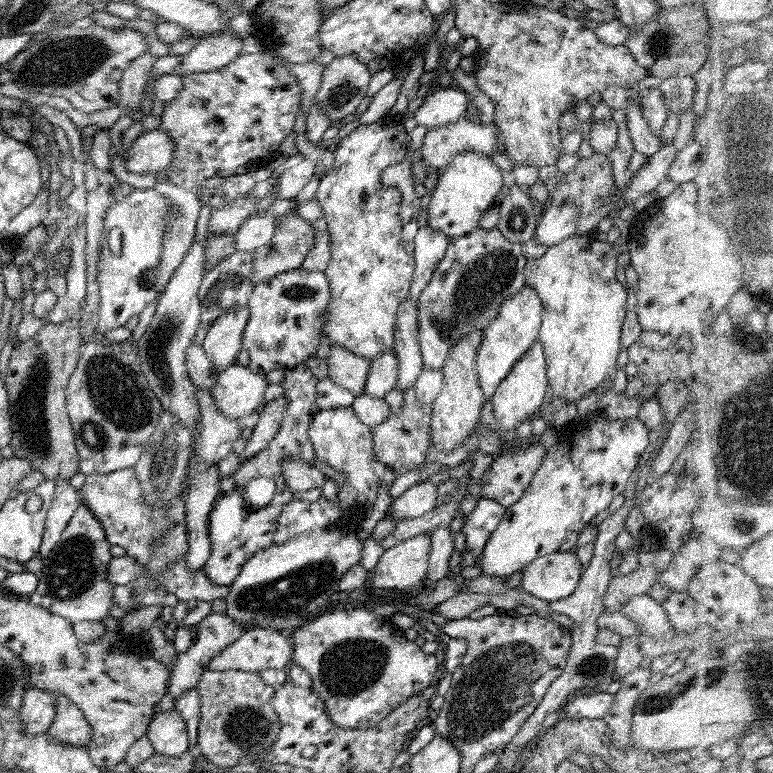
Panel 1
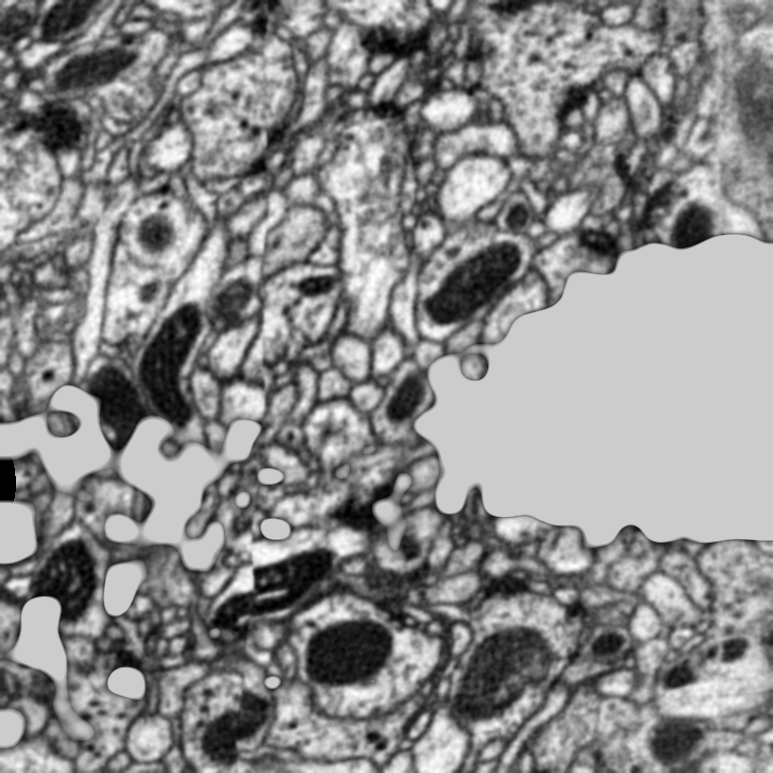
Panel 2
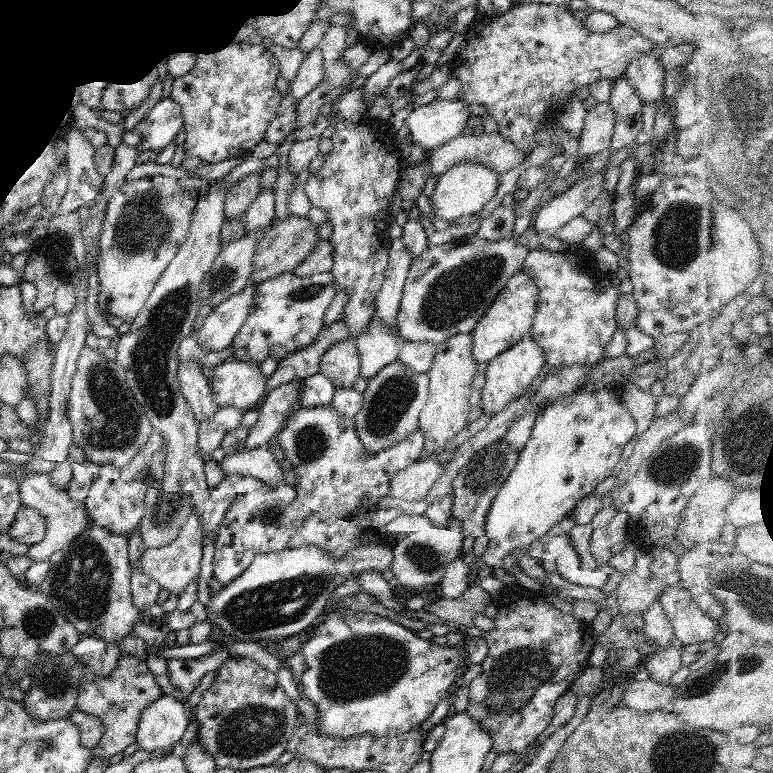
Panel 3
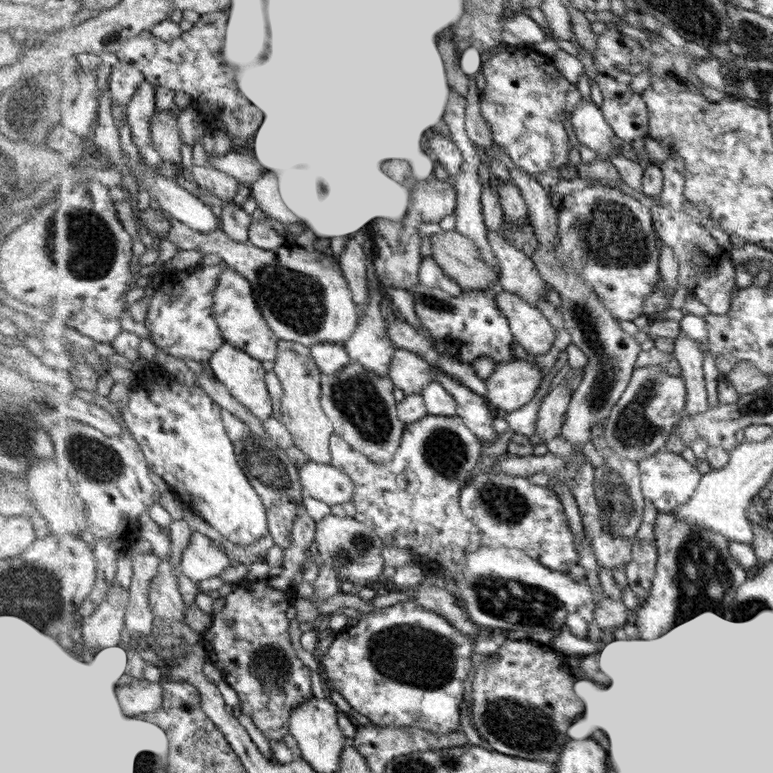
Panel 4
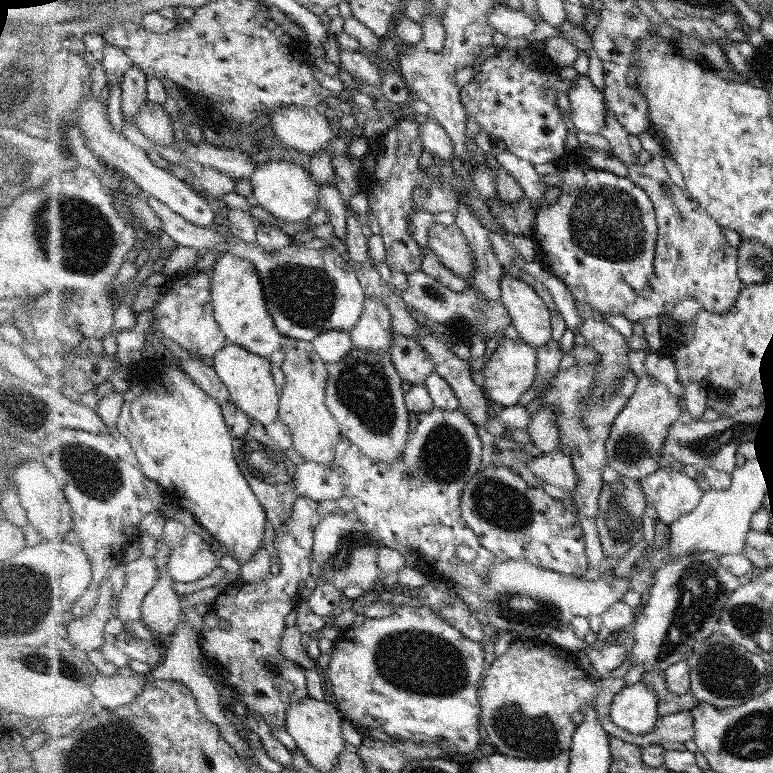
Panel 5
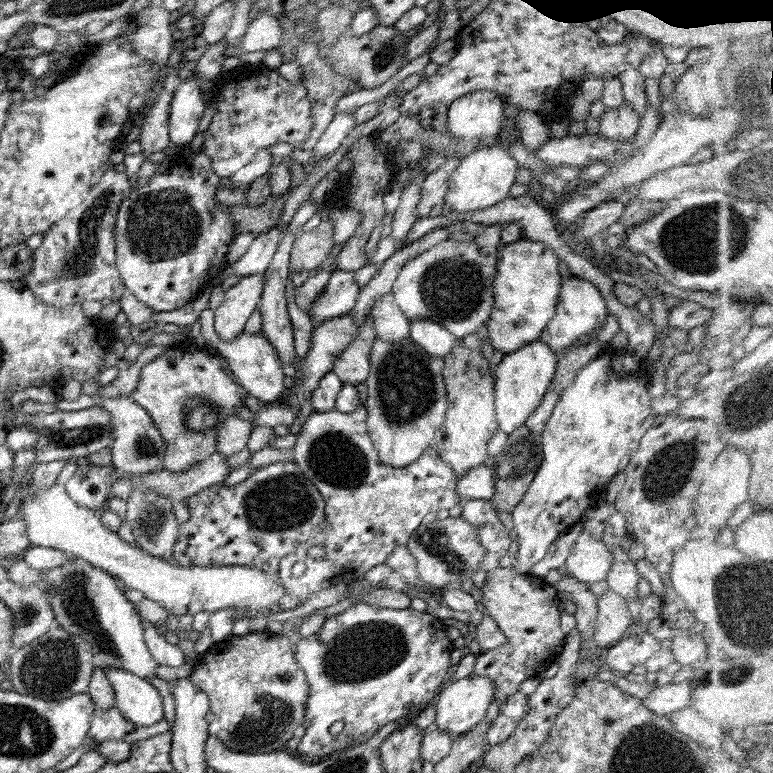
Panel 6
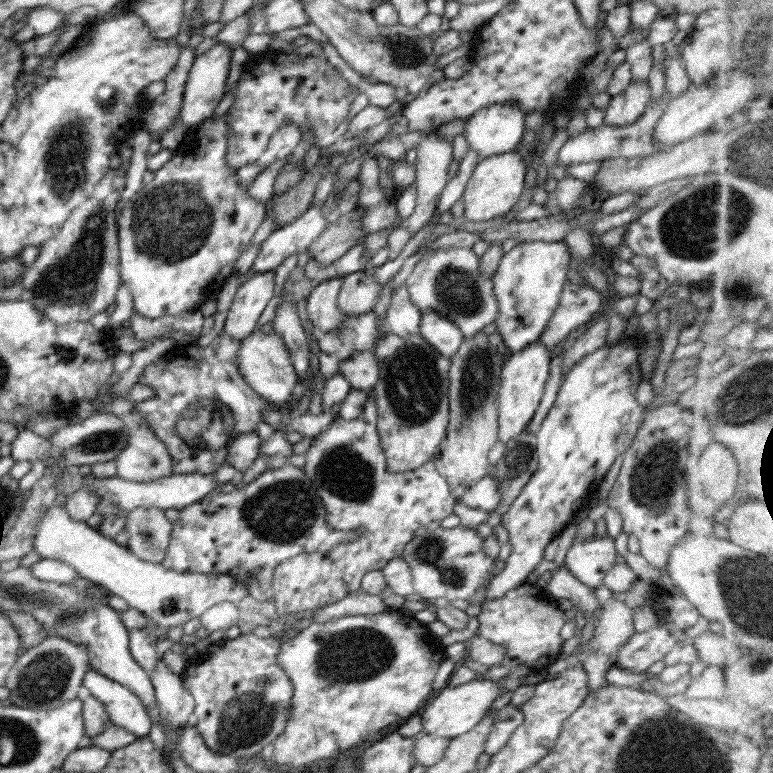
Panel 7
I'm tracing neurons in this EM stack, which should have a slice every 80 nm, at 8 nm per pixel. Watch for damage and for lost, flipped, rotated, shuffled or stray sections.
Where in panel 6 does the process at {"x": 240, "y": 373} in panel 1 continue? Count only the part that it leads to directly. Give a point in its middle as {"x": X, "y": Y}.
{"x": 255, "y": 365}

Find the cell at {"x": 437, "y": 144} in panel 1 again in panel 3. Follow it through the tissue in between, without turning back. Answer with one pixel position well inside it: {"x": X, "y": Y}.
{"x": 503, "y": 156}

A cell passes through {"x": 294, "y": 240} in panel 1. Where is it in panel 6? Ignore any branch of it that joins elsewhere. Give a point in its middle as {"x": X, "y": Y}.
{"x": 310, "y": 248}

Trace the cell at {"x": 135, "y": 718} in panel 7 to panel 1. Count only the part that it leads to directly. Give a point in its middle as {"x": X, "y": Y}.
{"x": 168, "y": 734}

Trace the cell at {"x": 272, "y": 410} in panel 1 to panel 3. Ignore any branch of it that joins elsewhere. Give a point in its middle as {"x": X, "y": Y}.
{"x": 279, "y": 404}

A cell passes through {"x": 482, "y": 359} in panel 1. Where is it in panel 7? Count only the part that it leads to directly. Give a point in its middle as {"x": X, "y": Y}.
{"x": 529, "y": 281}

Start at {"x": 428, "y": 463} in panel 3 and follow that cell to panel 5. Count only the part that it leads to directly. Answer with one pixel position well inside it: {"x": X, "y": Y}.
{"x": 315, "y": 482}

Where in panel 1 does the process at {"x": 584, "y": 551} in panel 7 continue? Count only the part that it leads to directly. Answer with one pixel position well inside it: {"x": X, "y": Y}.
{"x": 554, "y": 576}

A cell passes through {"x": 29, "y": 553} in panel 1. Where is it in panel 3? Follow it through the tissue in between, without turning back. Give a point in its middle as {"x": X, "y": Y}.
{"x": 29, "y": 527}

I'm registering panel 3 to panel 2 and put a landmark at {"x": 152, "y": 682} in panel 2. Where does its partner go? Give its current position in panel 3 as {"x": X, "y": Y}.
{"x": 166, "y": 674}

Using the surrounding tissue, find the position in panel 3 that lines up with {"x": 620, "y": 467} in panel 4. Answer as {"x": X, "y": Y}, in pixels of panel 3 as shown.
{"x": 136, "y": 476}

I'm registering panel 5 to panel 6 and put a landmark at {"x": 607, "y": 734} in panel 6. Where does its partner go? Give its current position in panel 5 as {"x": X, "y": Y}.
{"x": 163, "y": 733}

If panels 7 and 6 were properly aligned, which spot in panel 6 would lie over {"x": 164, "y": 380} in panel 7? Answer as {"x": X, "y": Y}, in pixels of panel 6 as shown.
{"x": 160, "y": 369}

